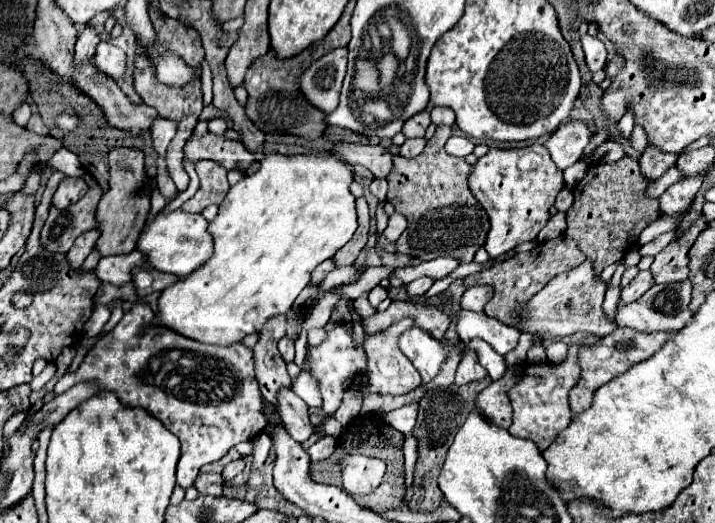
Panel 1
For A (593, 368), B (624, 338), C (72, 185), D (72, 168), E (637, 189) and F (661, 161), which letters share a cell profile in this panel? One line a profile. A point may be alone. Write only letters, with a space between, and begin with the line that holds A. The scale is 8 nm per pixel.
A B
C
D
E
F

